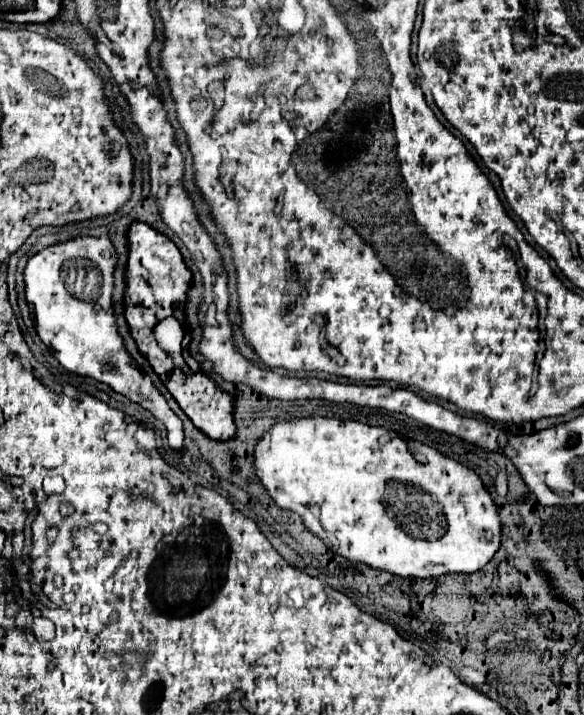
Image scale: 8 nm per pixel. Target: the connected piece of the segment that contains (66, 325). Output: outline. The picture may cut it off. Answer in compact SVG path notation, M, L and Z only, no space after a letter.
M80 235L44 247L34 257L30 257L24 269L24 291L26 301L34 307L36 333L42 343L52 349L62 367L72 373L102 381L114 387L120 395L126 395L128 399L148 409L166 425L170 447L180 449L184 441L182 421L168 407L152 379L128 355L124 341L116 331L116 319L112 313L112 271L116 259L116 251L108 237L90 235Z

